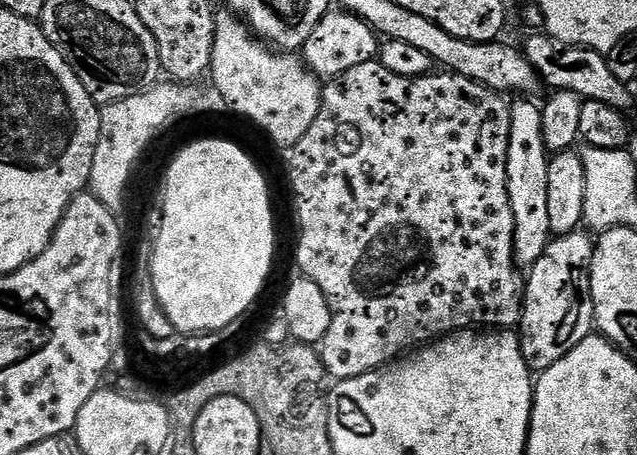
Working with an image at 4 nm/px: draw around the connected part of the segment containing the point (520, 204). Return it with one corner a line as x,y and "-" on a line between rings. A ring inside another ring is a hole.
529,99
514,100
511,105
511,139
507,147
507,195
511,215
515,215
513,260
521,267
532,267
543,256
553,237
547,208
547,167
550,156
543,143
540,108
536,104
533,106

